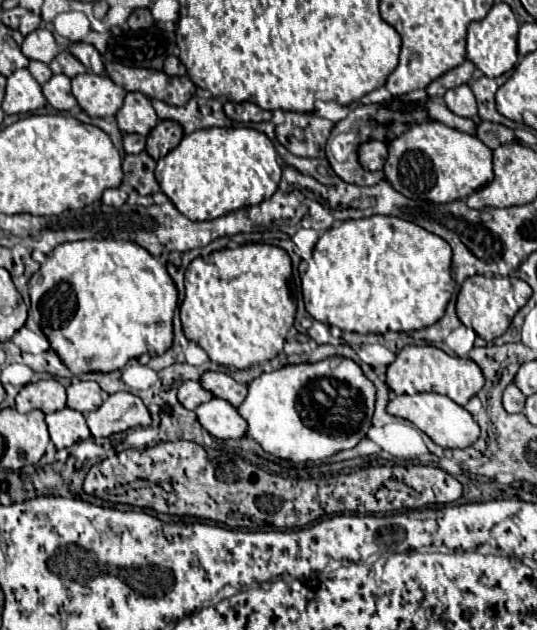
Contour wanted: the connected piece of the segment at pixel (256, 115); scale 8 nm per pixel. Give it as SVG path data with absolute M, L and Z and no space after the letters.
M226 102L224 104L224 112L228 118L236 120L236 122L242 122L242 124L248 124L248 122L262 122L262 120L270 120L272 118L272 112L270 110L264 110L252 102L240 102L240 104L234 104L234 102Z

